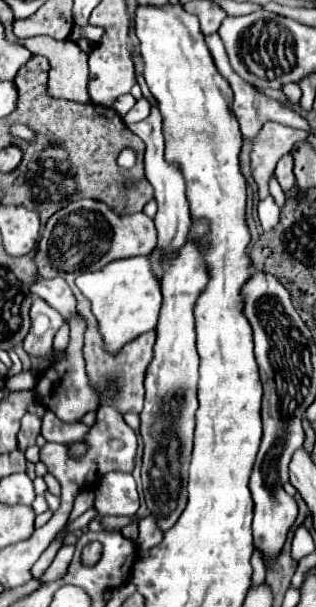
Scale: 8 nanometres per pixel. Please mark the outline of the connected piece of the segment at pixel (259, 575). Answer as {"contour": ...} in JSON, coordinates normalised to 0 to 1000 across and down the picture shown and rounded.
{"contour":[[[804,908],[797,934],[804,934],[797,967],[816,967],[816,964],[829,964],[829,960],[835,960],[835,954],[842,954],[842,934],[835,934],[835,928],[823,928],[823,914],[816,914],[816,908]]]}

